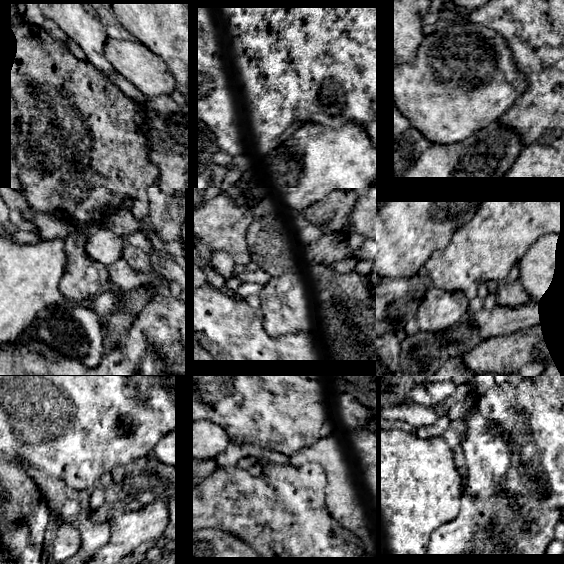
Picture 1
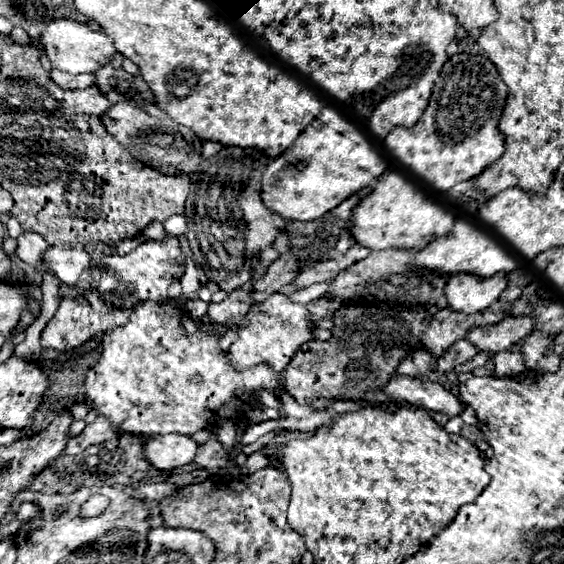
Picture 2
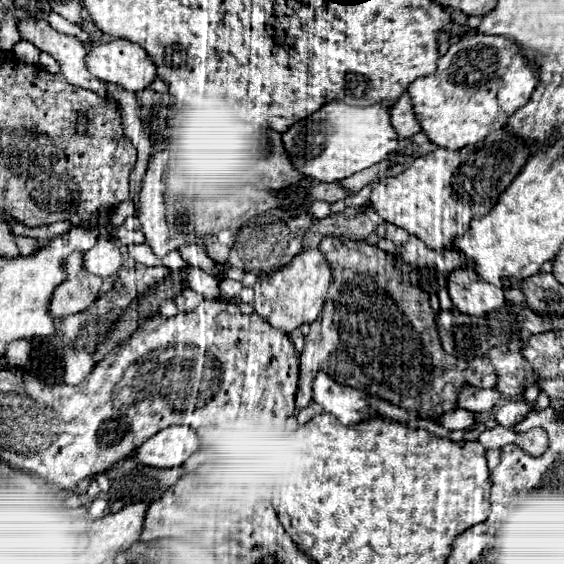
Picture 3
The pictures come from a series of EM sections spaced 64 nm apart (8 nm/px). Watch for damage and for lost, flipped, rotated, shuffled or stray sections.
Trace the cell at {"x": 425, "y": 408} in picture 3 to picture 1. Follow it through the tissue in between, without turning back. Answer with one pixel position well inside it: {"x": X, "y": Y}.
{"x": 339, "y": 338}

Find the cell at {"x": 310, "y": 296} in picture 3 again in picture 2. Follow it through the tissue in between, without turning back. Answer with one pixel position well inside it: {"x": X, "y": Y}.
{"x": 271, "y": 333}

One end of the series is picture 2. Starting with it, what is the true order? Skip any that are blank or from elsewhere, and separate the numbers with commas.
2, 1, 3

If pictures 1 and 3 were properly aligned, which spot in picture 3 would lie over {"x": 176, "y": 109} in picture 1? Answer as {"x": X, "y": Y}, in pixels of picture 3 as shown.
{"x": 151, "y": 96}

